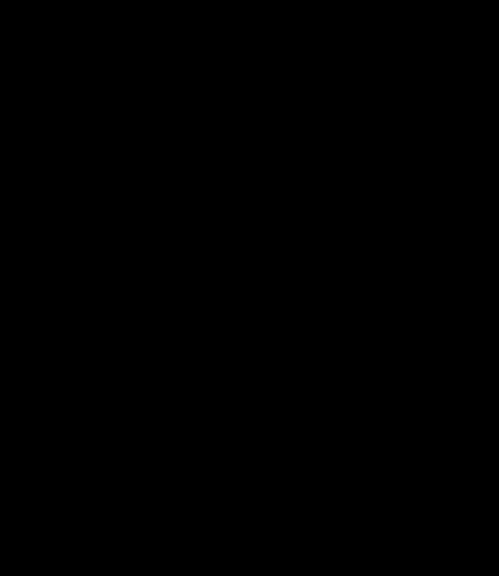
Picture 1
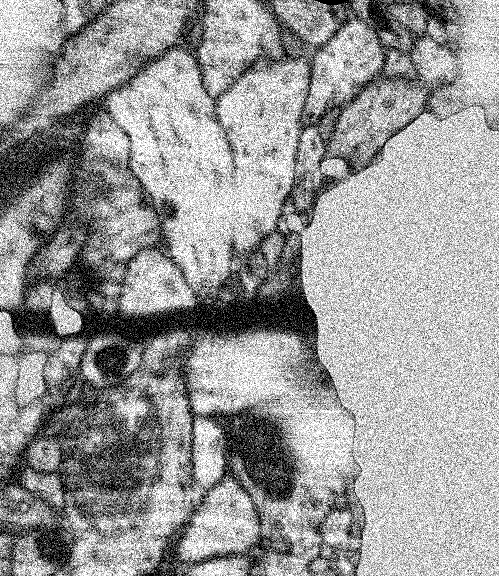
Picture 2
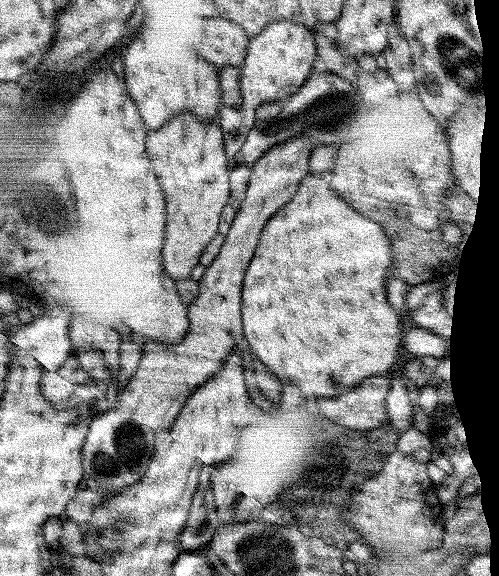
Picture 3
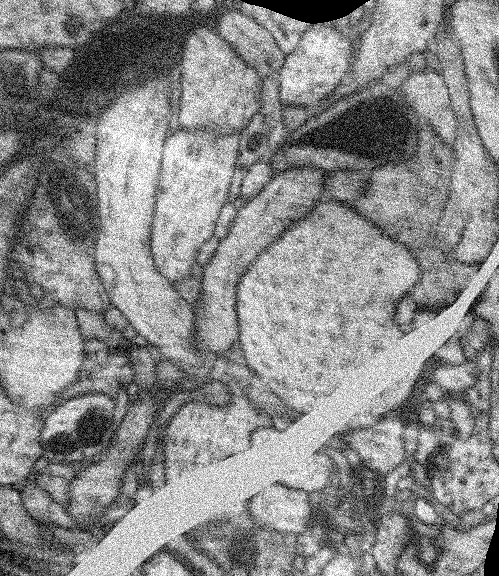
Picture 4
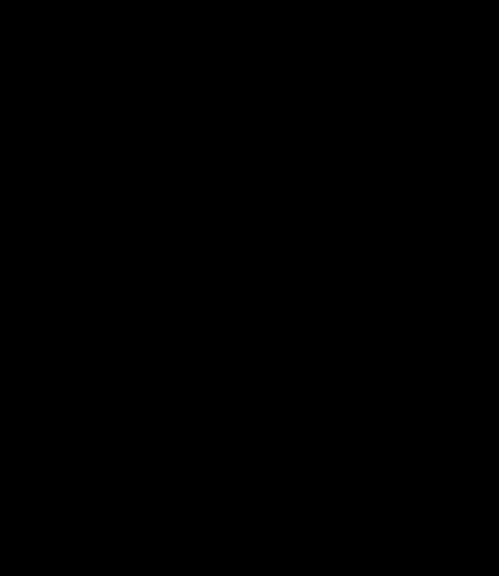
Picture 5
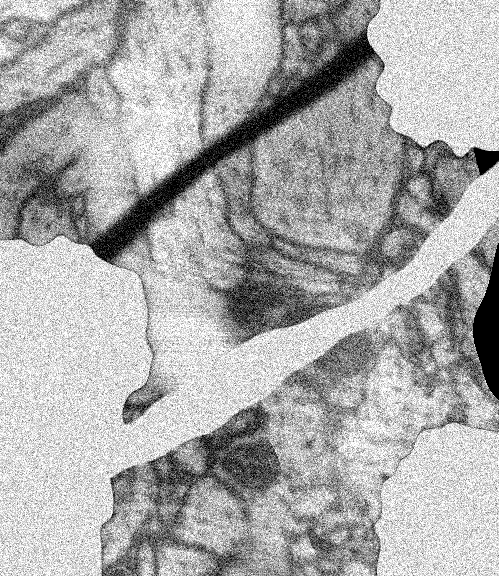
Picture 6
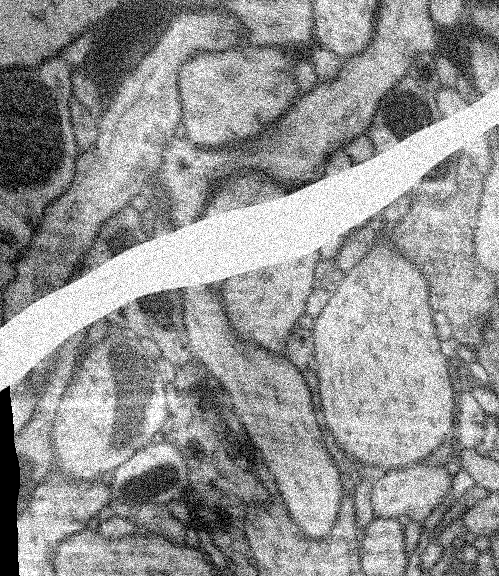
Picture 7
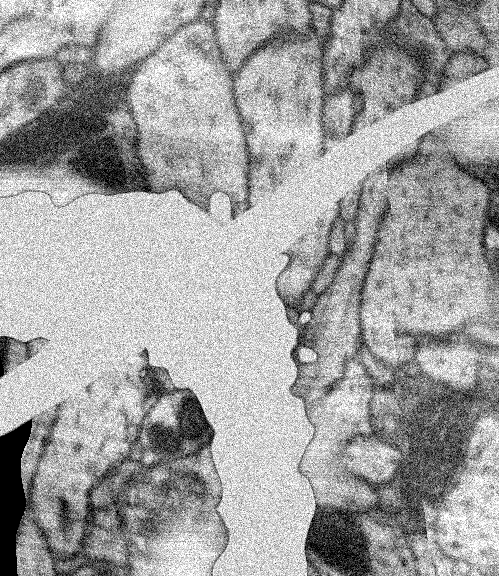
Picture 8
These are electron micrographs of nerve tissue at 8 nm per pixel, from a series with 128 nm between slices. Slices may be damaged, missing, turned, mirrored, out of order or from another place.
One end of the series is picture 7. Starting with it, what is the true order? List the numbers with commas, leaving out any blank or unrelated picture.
7, 4, 3, 8, 2, 6

